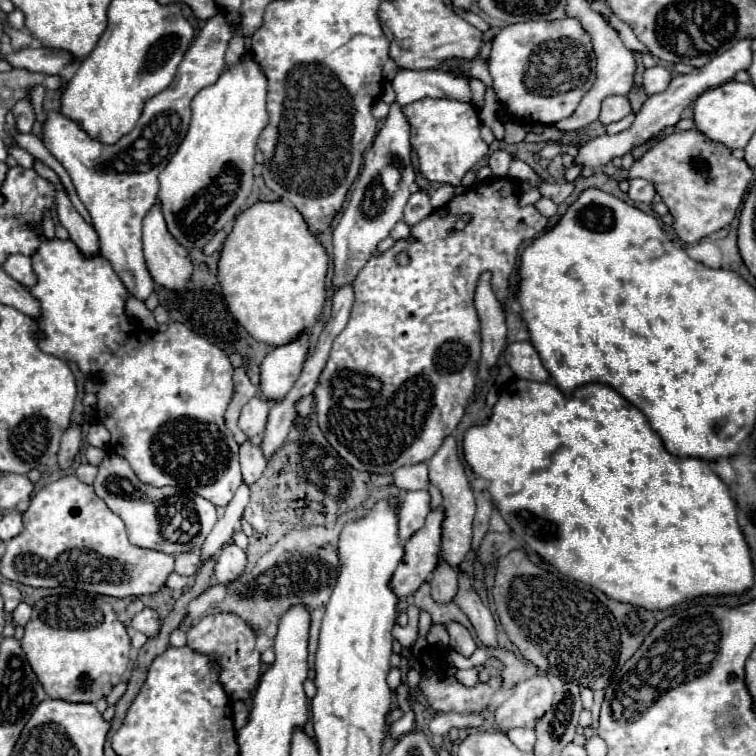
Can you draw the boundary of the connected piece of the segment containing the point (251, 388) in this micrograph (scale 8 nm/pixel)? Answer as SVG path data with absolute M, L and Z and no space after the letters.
M241 365L235 369L235 375L233 375L233 381L235 381L235 395L231 399L231 405L227 409L227 427L235 433L235 441L239 441L239 445L243 441L247 441L247 435L239 429L237 421L239 421L239 413L243 409L243 405L255 397L257 393L257 387L249 381L247 377L247 365Z

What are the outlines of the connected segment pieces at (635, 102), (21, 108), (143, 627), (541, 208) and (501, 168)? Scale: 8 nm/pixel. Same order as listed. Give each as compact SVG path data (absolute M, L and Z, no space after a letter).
M635 81L635 85L633 85L633 87L631 87L631 91L629 91L629 101L631 101L633 111L639 111L639 109L641 109L641 105L643 105L645 97L647 97L647 95L643 93L641 81Z
M27 99L17 101L13 107L13 115L17 119L17 129L21 133L31 133L31 127L35 123L35 109L33 109L31 101L27 101Z
M145 607L141 613L137 613L131 621L131 627L135 631L141 631L143 635L147 637L157 637L159 635L159 629L161 629L161 619L159 619L159 613L155 609L149 609Z
M541 197L541 199L535 203L535 209L537 209L541 215L545 215L545 217L551 217L551 215L555 215L555 211L557 211L557 205L555 205L551 199L545 199L545 197Z
M495 151L491 157L489 157L489 167L493 171L495 177L505 177L507 171L509 171L509 165L511 165L511 155L507 151Z

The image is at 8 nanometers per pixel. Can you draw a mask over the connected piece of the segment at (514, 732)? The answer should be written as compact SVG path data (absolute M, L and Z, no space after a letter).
M511 729L511 731L507 731L507 737L521 751L533 751L533 747L535 747L535 729Z

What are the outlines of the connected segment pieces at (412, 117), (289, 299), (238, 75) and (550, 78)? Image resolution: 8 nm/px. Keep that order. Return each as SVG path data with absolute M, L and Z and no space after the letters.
M419 99L403 107L403 115L411 125L411 145L419 157L421 175L435 183L449 183L455 187L455 195L465 193L469 187L461 185L463 175L473 169L485 155L487 143L479 135L479 113L471 103L449 99Z
M257 201L237 215L235 225L227 235L219 255L217 281L233 317L247 329L247 333L257 341L277 347L293 341L301 331L311 329L317 317L323 313L325 273L327 253L317 237L307 229L303 215L293 205L283 201Z
M245 55L239 65L225 69L219 81L211 87L201 89L193 103L193 117L187 131L187 137L179 145L177 153L171 157L169 165L159 175L159 205L163 217L167 221L169 233L175 241L187 249L201 249L205 247L213 235L229 225L235 215L245 207L247 197L253 187L253 165L255 165L255 145L257 137L261 135L263 127L267 125L267 109L265 109L265 95L267 95L267 79L259 65L255 65L251 55Z
M575 17L507 25L497 33L493 41L489 55L489 73L493 77L493 89L501 105L505 105L505 109L513 113L515 119L519 117L543 125L555 125L559 119L569 117L577 109L581 97L595 83L595 53L593 53L591 35L583 29L581 21Z

